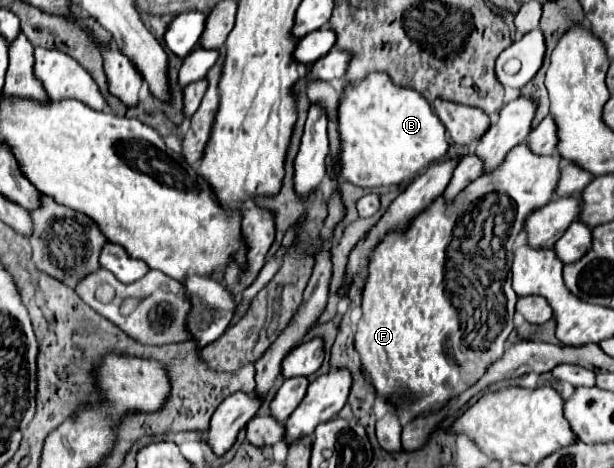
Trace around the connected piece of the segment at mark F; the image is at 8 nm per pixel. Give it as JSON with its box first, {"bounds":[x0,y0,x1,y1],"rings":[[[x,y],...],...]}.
{"bounds":[355,143,559,415],"rings":[[[521,143],[507,153],[499,169],[483,173],[453,201],[437,197],[411,219],[409,229],[385,233],[371,251],[355,349],[373,387],[383,393],[387,401],[393,401],[397,409],[409,409],[415,415],[441,409],[451,397],[475,385],[485,369],[503,355],[505,341],[513,331],[517,303],[517,295],[511,289],[511,261],[507,271],[507,251],[503,243],[513,243],[523,231],[531,211],[547,205],[555,197],[559,163],[559,155],[539,157]]]}

